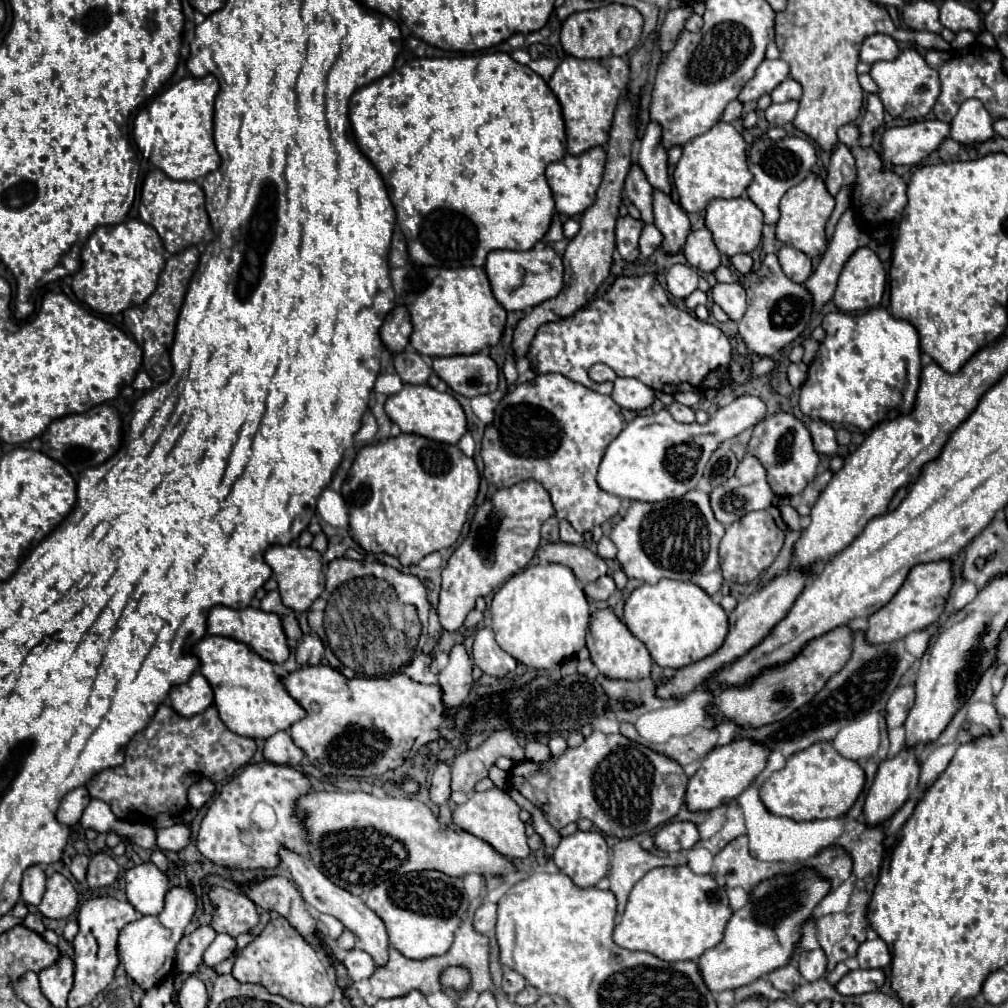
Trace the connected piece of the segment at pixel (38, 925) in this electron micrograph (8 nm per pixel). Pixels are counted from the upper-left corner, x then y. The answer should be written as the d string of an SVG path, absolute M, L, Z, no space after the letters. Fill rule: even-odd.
M28 913L26 917L24 917L24 925L28 927L28 929L32 929L32 931L36 931L36 933L44 933L44 923L42 923L42 915L40 913Z

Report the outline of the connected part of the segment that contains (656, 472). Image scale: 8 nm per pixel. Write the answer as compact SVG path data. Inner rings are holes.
M736 397L732 403L716 409L706 423L676 423L668 409L652 415L634 417L622 433L608 445L606 455L598 469L598 485L620 497L658 503L678 499L680 495L696 489L704 465L722 441L738 437L744 429L754 427L766 415L766 405L758 397Z

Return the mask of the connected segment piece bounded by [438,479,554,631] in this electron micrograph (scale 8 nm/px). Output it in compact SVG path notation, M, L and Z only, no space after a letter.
M534 479L516 483L508 489L498 489L490 501L478 507L468 537L442 569L438 619L444 631L458 631L466 615L474 609L476 597L486 597L532 561L540 545L540 527L552 515L550 497Z

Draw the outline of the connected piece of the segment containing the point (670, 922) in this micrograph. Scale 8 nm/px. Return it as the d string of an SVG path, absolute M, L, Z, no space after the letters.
M680 865L680 867L656 867L656 869L648 871L648 875L644 875L644 879L640 879L640 883L636 883L636 887L632 889L628 905L626 905L626 911L622 915L622 921L614 929L614 941L616 941L616 945L620 945L624 949L630 949L630 951L648 951L648 953L652 953L652 955L656 955L656 957L660 957L664 961L684 961L684 959L698 961L698 957L706 949L712 949L714 945L718 945L722 941L722 933L724 933L724 927L726 927L730 915L732 915L732 909L730 909L730 903L728 903L728 889L720 881L716 881L716 877L712 877L712 875L696 875L696 873L692 873L684 865Z

